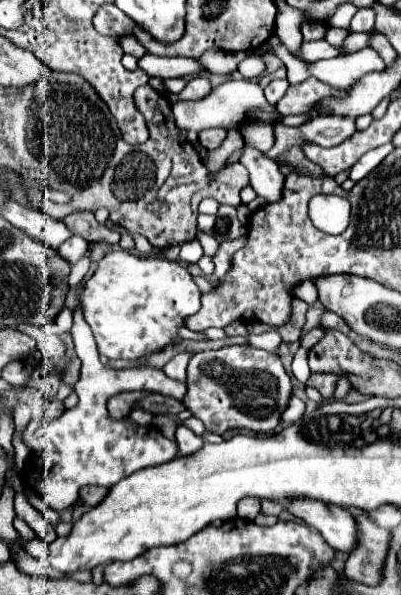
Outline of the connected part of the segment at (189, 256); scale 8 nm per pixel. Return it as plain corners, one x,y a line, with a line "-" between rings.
184,242
180,250
180,260
184,262
198,262
202,258
202,246
198,242

